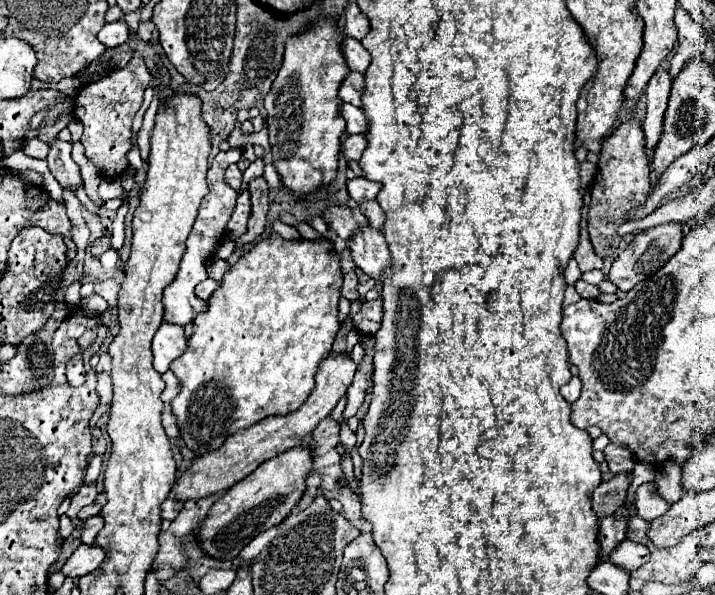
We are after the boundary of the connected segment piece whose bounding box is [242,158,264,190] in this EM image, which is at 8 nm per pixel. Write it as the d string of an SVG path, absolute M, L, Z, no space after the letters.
M256 158L254 162L250 162L250 166L244 170L244 184L242 184L242 190L248 186L248 182L254 178L254 176L260 176L264 172L264 160L262 158Z

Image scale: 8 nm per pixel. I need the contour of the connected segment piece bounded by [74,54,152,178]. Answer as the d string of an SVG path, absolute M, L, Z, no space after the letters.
M134 54L134 60L126 68L112 70L110 74L102 76L100 80L86 84L80 88L78 96L74 98L74 118L82 122L82 146L86 148L86 158L92 160L104 176L120 176L128 168L126 154L130 146L132 134L132 120L138 108L142 106L144 88L150 84L152 74L148 72L140 54Z

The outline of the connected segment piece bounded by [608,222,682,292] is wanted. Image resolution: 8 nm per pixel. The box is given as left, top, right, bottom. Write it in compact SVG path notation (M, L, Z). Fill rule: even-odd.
M666 222L654 228L648 228L634 236L634 240L626 246L626 250L612 262L608 280L618 286L618 290L628 292L638 282L646 280L654 270L662 268L682 246L682 224L680 222Z

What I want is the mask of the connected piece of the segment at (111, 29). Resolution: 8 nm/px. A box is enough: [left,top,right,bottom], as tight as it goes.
[98,20,128,48]

